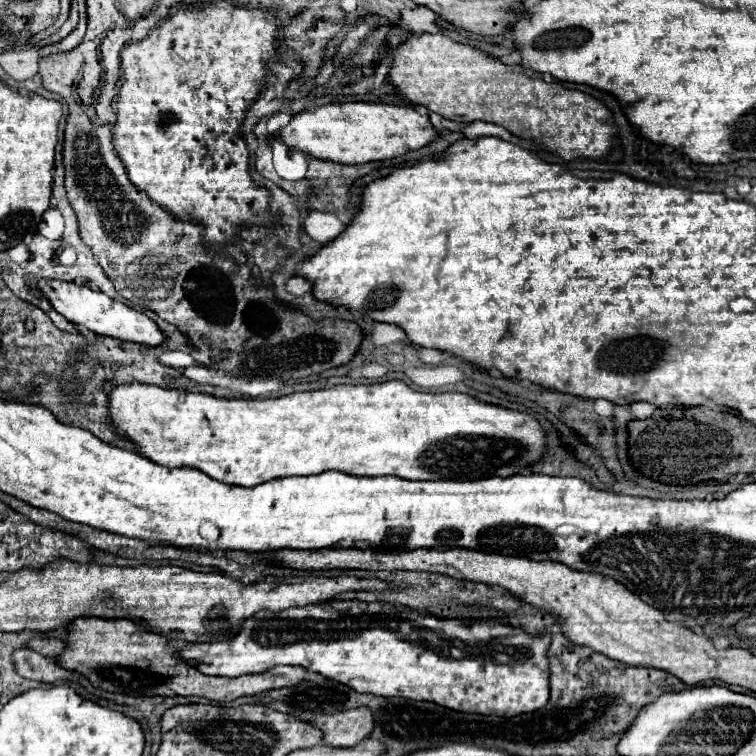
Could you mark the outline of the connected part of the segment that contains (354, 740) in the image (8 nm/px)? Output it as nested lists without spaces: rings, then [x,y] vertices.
[[[368,707],[348,709],[334,715],[316,715],[312,725],[322,731],[322,743],[328,747],[354,747],[366,739],[374,727]]]

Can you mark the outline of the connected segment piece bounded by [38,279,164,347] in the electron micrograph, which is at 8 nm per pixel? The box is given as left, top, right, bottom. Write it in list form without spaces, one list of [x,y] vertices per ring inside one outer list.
[[[40,279],[38,289],[50,301],[50,305],[60,315],[64,315],[70,323],[84,325],[96,335],[106,335],[106,337],[122,339],[122,341],[134,341],[134,343],[142,343],[142,345],[150,345],[150,347],[156,347],[164,341],[164,335],[160,335],[160,329],[156,329],[154,323],[150,323],[150,319],[142,311],[136,311],[116,299],[110,299],[102,291],[94,291],[88,285],[78,285],[72,281],[44,281],[44,279]]]

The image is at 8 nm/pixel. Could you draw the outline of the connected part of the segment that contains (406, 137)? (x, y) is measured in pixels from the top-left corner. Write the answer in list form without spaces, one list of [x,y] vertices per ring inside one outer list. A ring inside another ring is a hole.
[[[352,101],[352,103],[330,103],[316,107],[312,111],[300,111],[292,115],[290,123],[282,127],[274,137],[280,139],[290,149],[296,149],[320,161],[362,165],[420,149],[430,141],[434,141],[438,133],[430,125],[428,115],[420,115],[414,107]]]

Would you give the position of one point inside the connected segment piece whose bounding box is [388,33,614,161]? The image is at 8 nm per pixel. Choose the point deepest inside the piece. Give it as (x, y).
(456, 81)

